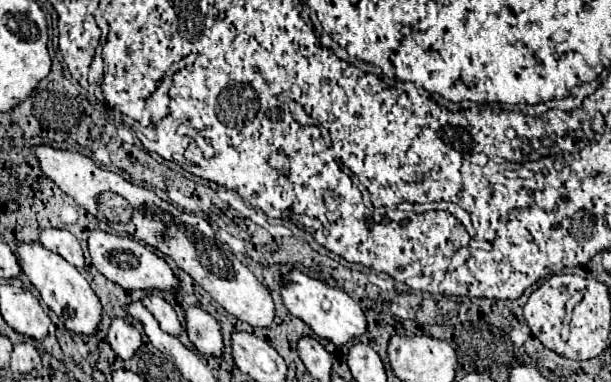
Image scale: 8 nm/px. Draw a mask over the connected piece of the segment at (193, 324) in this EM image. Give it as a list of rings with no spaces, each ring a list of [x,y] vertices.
[[[197,306],[187,308],[185,320],[187,320],[187,334],[189,334],[189,340],[193,342],[193,346],[201,354],[221,356],[223,340],[221,340],[217,320],[209,312],[205,312]]]

